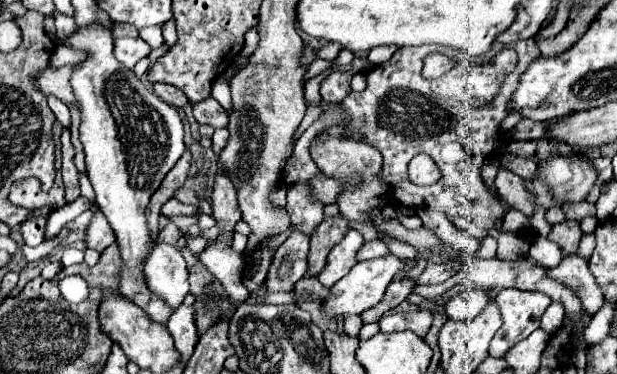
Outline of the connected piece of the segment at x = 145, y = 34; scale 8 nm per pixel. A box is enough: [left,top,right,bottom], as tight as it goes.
[140,26,164,48]

